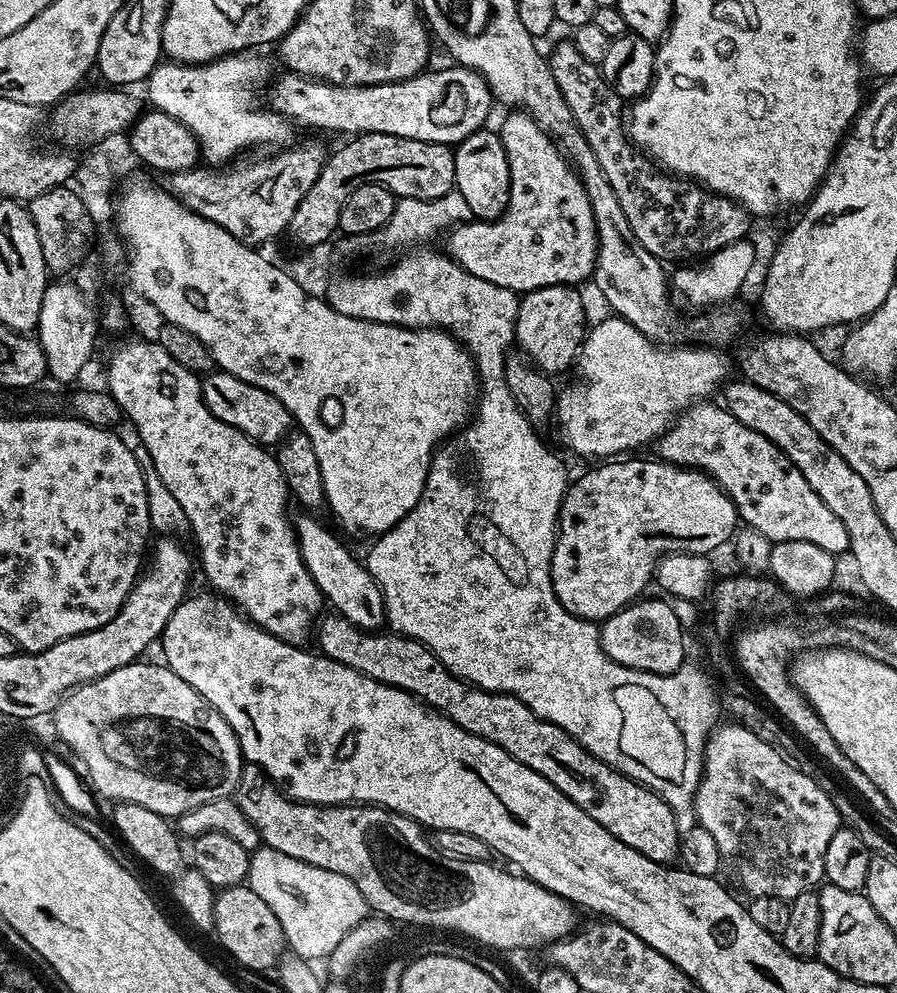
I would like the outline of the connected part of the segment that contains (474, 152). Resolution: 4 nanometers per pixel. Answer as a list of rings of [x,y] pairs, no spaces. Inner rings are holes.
[[[481,130],[470,134],[461,144],[455,145],[454,174],[455,191],[466,198],[476,220],[496,220],[506,210],[510,198],[510,166],[506,150],[500,141],[499,131]]]

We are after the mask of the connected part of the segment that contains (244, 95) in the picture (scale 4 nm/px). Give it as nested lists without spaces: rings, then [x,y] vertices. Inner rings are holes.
[[[256,54],[221,56],[208,64],[161,62],[148,75],[146,89],[152,99],[151,107],[170,114],[170,118],[182,122],[182,126],[194,133],[200,143],[200,155],[212,163],[209,165],[227,165],[224,164],[227,160],[255,144],[284,146],[291,141],[288,139],[293,125],[285,117],[273,112],[271,107],[260,109],[252,105],[252,91],[273,79],[271,62],[264,56],[252,55]]]

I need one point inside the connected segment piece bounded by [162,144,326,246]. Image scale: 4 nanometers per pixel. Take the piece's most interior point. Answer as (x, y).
(256, 204)

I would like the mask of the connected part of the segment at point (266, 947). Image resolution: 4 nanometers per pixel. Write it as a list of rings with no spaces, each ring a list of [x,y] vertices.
[[[236,884],[232,888],[223,889],[217,895],[216,906],[214,908],[214,920],[216,927],[214,936],[220,939],[220,944],[241,964],[244,968],[249,968],[252,972],[268,972],[279,965],[282,957],[286,952],[286,941],[284,939],[284,931],[278,922],[278,918],[274,918],[274,910],[270,910],[270,906],[266,906],[266,902],[262,902],[262,898],[258,898],[258,894],[254,894],[254,890],[244,884]]]

